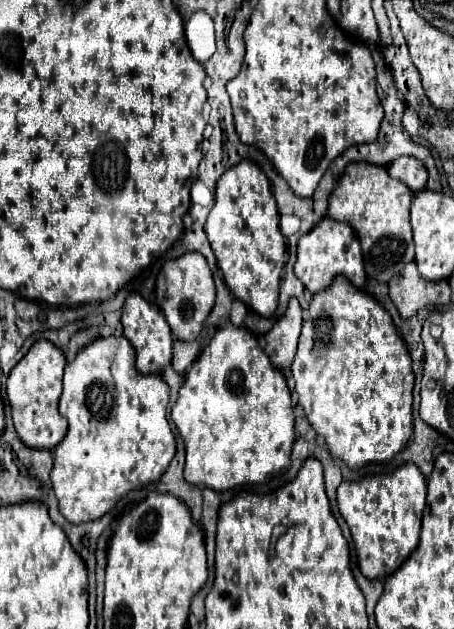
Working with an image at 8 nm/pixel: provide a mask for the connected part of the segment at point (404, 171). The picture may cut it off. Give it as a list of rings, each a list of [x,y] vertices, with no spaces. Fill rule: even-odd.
[[[411,156],[397,158],[395,162],[391,162],[387,166],[387,172],[395,180],[401,180],[405,186],[409,186],[411,192],[419,192],[427,184],[427,170],[425,170],[425,166],[421,164],[421,160],[411,158]]]

